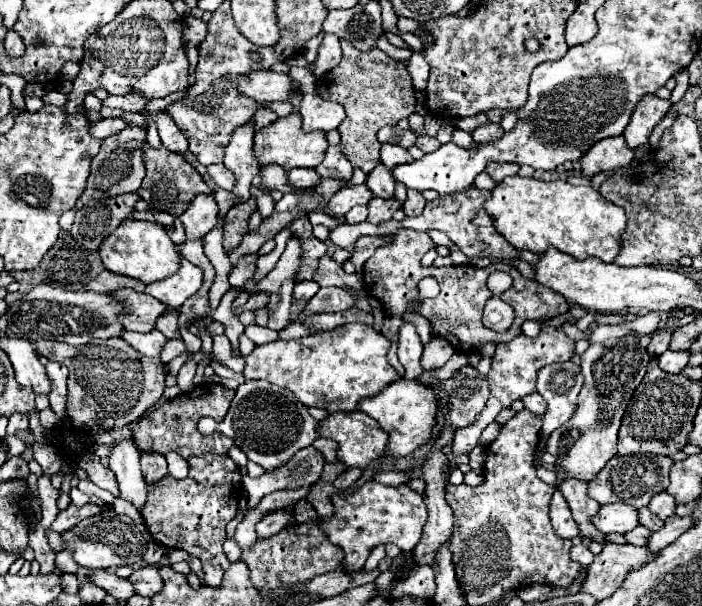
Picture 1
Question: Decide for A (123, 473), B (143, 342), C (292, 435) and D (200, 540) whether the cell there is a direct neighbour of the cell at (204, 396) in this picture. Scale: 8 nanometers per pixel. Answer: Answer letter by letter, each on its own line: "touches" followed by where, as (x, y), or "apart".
A: touches (135, 445)
B: apart
C: touches (229, 407)
D: touches (207, 453)

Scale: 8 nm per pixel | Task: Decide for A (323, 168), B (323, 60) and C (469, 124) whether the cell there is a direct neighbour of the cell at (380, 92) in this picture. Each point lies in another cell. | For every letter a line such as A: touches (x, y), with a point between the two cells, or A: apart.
A: touches (345, 157)
B: touches (337, 64)
C: apart

